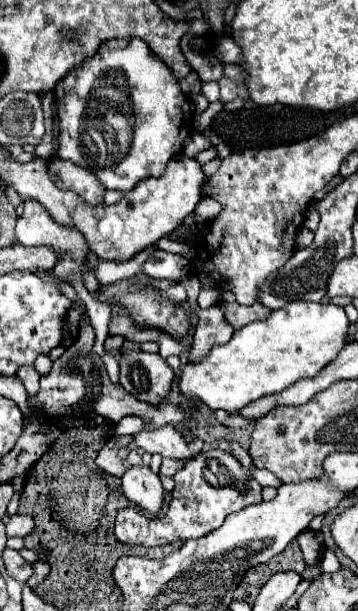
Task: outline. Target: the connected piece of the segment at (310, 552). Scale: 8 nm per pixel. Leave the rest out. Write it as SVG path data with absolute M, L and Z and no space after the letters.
M306 530L301 532L296 539L302 551L305 564L307 566L317 564L321 560L321 552L323 552L323 536L321 536L321 532Z

